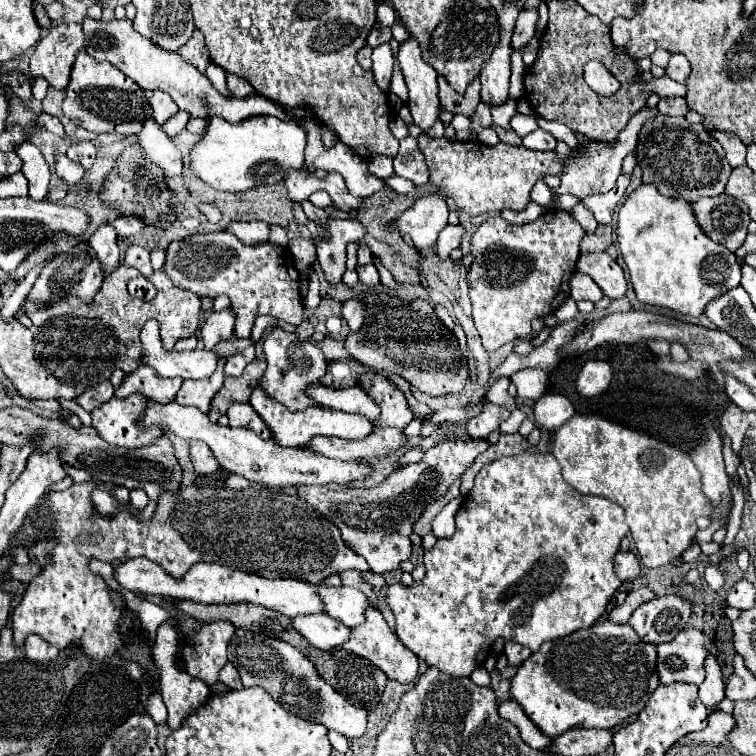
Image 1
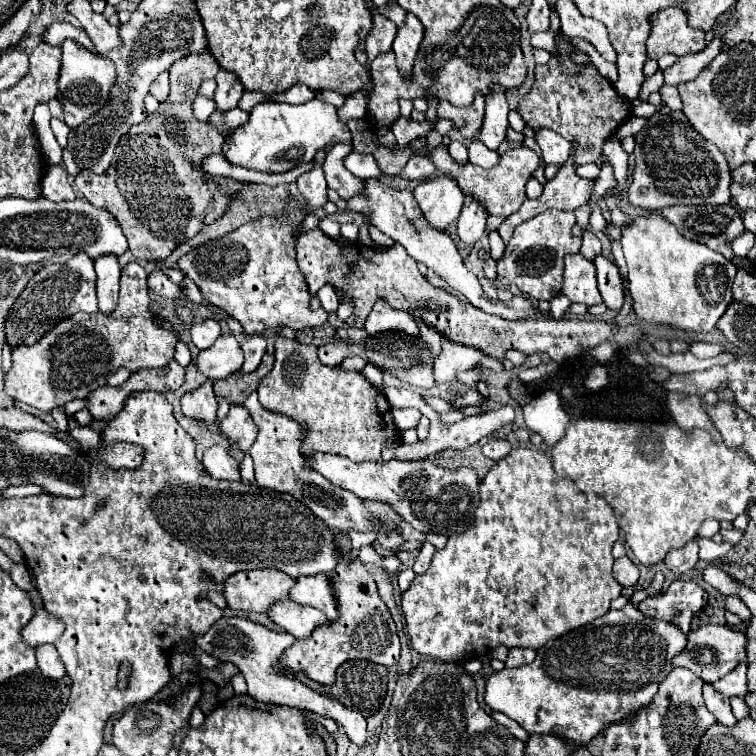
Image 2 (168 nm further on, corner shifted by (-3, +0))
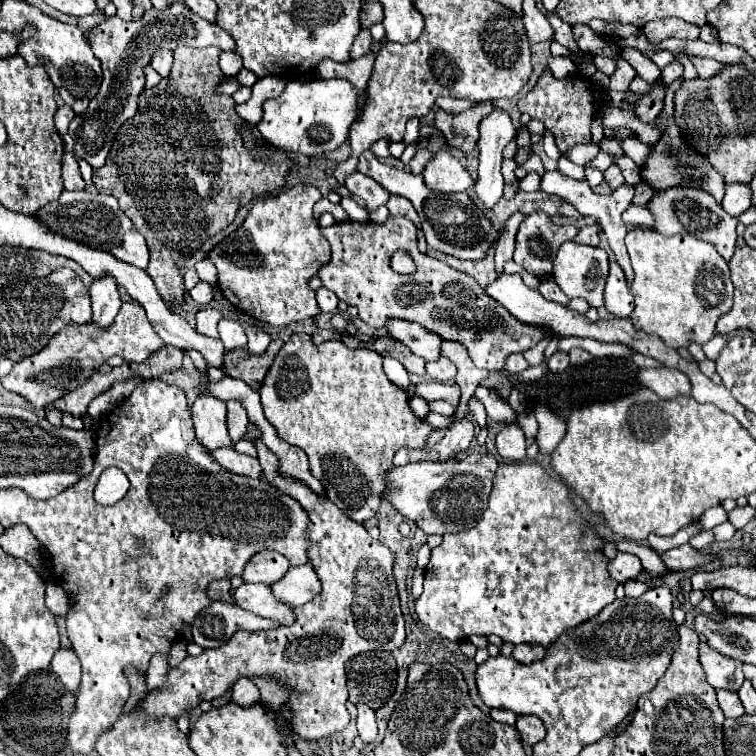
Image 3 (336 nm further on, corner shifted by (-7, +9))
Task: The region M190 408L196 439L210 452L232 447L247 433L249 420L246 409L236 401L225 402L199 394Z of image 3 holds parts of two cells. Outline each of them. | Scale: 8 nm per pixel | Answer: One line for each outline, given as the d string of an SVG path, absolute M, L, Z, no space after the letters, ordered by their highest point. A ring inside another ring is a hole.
M199 394L190 405L196 439L212 452L221 447L232 447L233 441L227 428L225 401L210 395Z
M227 401L227 428L233 443L237 443L246 435L249 425L248 415L244 406L236 401Z

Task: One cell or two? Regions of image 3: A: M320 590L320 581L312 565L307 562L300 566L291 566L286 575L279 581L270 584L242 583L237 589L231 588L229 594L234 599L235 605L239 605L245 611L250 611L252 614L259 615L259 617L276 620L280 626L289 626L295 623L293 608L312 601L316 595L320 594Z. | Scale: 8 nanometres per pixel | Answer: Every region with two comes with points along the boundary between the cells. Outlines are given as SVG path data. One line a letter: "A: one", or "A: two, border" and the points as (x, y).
A: two, border (269, 584), (270, 591), (280, 602), (289, 603), (293, 607)

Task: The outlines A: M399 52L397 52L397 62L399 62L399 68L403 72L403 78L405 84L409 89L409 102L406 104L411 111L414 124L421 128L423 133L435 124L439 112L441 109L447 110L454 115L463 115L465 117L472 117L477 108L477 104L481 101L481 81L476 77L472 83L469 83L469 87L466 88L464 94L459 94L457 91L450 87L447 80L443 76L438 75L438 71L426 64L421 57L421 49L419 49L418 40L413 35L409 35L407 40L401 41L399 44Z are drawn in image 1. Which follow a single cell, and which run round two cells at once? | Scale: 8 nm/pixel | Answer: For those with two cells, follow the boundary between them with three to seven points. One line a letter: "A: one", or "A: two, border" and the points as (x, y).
A: two, border (438, 75), (437, 99), (441, 108)

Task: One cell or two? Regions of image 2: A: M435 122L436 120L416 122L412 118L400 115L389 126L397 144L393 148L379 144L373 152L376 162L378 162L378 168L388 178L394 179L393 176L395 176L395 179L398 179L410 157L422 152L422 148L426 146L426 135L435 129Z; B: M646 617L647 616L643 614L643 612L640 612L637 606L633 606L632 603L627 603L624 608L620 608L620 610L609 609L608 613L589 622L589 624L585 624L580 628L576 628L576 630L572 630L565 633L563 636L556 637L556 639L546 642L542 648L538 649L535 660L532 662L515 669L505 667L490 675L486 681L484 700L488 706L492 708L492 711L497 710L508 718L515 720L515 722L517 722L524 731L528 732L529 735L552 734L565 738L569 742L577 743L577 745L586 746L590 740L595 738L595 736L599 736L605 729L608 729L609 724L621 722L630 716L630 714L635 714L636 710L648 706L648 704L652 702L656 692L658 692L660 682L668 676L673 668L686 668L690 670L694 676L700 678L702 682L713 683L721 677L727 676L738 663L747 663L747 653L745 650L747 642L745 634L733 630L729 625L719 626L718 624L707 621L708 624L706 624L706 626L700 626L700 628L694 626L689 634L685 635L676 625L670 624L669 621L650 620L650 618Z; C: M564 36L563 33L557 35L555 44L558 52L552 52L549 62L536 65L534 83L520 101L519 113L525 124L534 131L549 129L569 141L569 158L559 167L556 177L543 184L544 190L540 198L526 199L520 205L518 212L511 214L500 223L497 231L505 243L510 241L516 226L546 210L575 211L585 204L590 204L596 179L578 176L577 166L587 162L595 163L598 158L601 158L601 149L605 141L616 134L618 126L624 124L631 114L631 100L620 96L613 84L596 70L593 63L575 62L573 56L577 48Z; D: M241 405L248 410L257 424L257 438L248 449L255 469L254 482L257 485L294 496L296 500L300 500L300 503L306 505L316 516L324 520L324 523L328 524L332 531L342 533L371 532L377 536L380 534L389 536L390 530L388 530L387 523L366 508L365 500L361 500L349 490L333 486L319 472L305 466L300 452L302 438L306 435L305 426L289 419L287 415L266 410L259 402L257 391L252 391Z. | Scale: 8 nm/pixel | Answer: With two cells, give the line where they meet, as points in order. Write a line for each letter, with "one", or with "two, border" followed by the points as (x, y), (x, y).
A: two, border (425, 137), (416, 137), (403, 145), (397, 144)
B: two, border (686, 635), (685, 646), (672, 659), (671, 665), (673, 667)
C: two, border (570, 142), (572, 140), (576, 142), (575, 163), (577, 165)
D: one

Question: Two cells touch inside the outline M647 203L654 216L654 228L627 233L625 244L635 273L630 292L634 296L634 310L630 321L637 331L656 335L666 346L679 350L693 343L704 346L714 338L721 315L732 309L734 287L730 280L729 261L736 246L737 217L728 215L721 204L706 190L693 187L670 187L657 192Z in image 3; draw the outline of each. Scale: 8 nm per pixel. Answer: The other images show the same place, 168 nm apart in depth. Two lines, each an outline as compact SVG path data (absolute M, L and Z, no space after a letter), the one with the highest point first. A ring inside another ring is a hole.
M670 187L657 192L647 203L649 211L654 216L654 230L664 236L689 235L711 243L724 261L729 262L736 246L737 217L728 215L721 204L715 201L713 195L706 190L693 187Z
M653 228L627 233L625 244L630 264L635 273L630 292L634 296L634 310L630 321L637 331L656 335L666 346L679 350L693 343L704 346L714 338L716 324L721 315L732 309L734 287L730 280L729 262L724 261L716 248L707 241L689 235L664 236Z

